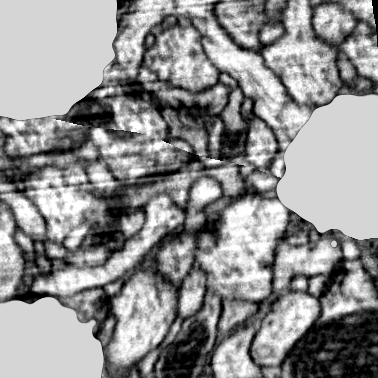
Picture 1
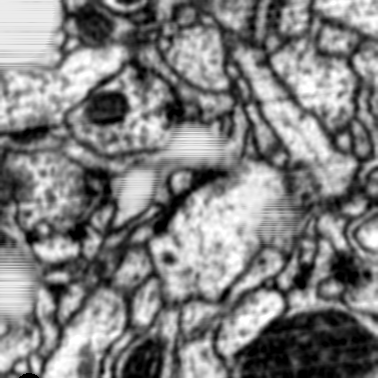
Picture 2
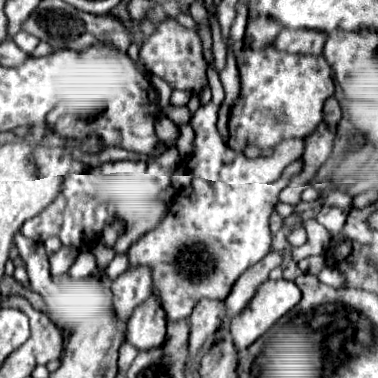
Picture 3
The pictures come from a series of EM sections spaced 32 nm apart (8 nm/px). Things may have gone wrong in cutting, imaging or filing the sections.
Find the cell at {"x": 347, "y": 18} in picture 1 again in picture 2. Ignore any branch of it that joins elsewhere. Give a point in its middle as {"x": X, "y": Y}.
{"x": 334, "y": 40}

